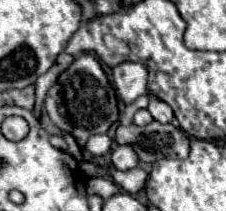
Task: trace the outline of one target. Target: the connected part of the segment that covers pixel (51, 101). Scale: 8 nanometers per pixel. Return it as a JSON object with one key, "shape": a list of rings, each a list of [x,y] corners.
{"shape":[[[83,54],[57,78],[45,96],[45,110],[49,118],[61,128],[73,134],[77,144],[83,148],[91,134],[105,134],[109,126],[119,118],[117,96],[111,88],[99,60],[93,54]]]}

